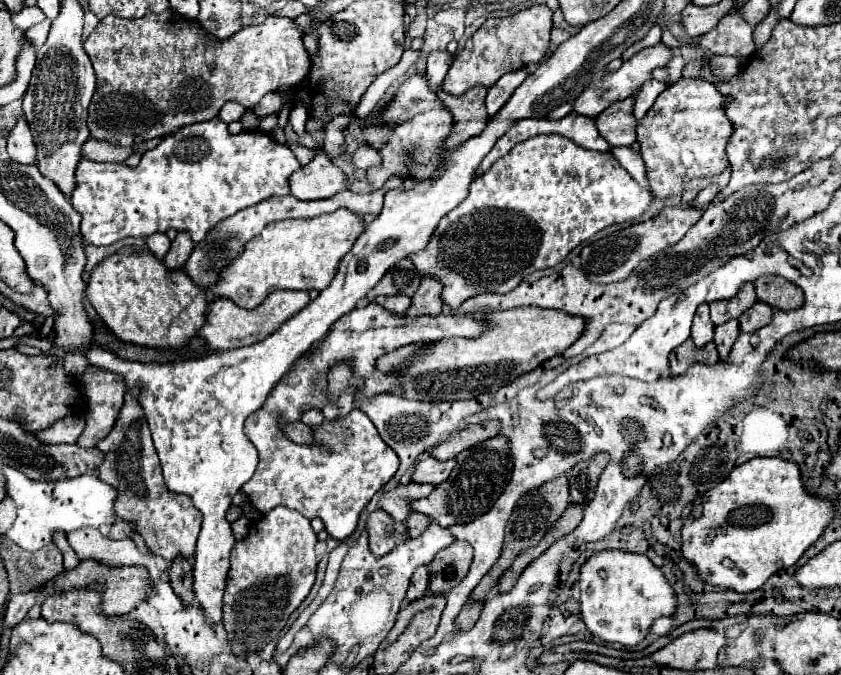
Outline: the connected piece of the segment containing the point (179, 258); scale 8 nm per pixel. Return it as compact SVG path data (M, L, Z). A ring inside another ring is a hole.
M177 232L177 238L173 240L171 250L169 250L169 252L167 252L167 256L163 258L165 266L167 266L167 268L171 268L171 270L183 268L183 264L187 262L187 258L189 258L191 250L193 250L191 236L187 236L185 232Z

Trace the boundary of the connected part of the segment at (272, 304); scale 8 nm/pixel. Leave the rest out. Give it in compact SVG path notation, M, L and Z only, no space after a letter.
M293 290L271 292L265 298L265 302L253 310L239 308L229 298L217 298L209 304L205 314L205 324L201 326L197 336L205 340L211 350L233 350L241 346L251 346L255 342L261 342L265 336L273 334L285 320L289 320L299 310L303 310L307 304L309 304L309 292L293 292Z

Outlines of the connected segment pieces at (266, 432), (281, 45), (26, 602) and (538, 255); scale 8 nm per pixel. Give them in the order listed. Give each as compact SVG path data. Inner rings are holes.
M375 302L359 306L349 314L341 316L331 326L327 336L289 368L289 372L269 394L263 408L247 418L247 436L259 452L259 466L253 478L245 482L241 490L263 514L283 504L301 512L309 520L321 518L325 530L335 540L349 538L357 528L361 510L369 504L373 494L395 476L399 468L397 454L379 438L379 432L375 430L373 422L359 410L353 410L343 418L323 422L321 426L313 428L315 446L301 446L291 442L283 434L283 426L287 426L287 422L297 420L303 408L325 406L325 392L317 382L325 380L329 370L337 364L349 364L351 372L363 380L363 386L357 388L355 398L359 402L365 402L401 386L403 370L377 370L377 360L383 354L409 344L431 344L451 336L477 338L485 332L487 320L481 314L439 314L411 318L405 314L391 314ZM291 378L297 380L295 386L289 382Z
M171 12L147 14L139 20L109 14L95 26L83 46L97 76L97 90L89 104L87 126L93 138L105 140L113 146L133 146L171 134L187 124L211 120L229 100L253 108L267 92L283 86L297 86L311 66L295 22L283 16L269 16L261 24L243 26L237 34L219 40L199 22L191 22Z
M39 586L37 590L31 590L25 594L15 594L7 604L7 612L3 616L3 628L19 624L27 616L29 608L37 602L37 596L41 596L45 592L47 592L47 586Z
M559 134L533 136L517 144L507 156L471 182L469 196L451 214L443 216L429 246L411 254L411 260L421 274L435 276L443 282L443 302L457 308L481 292L511 292L527 274L557 266L573 248L599 230L639 218L651 202L653 196L649 190L637 184L611 152L581 148Z

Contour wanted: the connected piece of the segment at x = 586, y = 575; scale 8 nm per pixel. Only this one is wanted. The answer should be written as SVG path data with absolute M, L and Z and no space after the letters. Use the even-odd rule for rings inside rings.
M603 550L593 554L581 568L581 616L587 630L605 642L637 646L661 616L673 616L677 594L669 586L663 570L643 554Z

